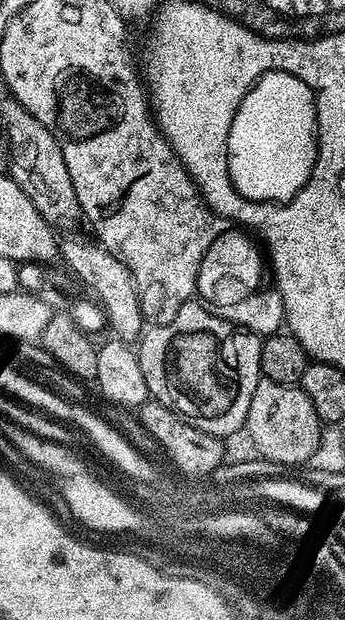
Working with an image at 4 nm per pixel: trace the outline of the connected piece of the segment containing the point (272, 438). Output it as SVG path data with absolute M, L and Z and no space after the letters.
M260 379L257 391L253 391L253 403L249 403L249 415L245 433L251 436L255 444L254 451L260 458L272 461L280 467L286 465L306 466L319 449L319 428L321 422L317 411L313 411L313 403L309 403L309 395L298 385L286 385Z

